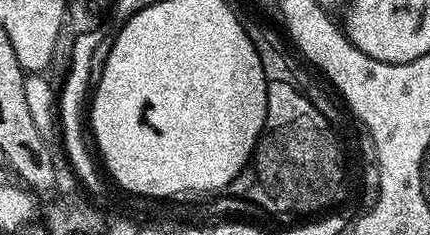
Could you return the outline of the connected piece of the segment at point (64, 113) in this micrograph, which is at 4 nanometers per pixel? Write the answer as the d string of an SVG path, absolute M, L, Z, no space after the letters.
M90 28L84 32L78 33L73 38L75 40L71 48L69 70L67 72L63 88L62 86L60 87L59 99L57 102L57 120L59 123L60 133L62 134L63 132L63 144L65 146L65 152L67 154L69 164L73 168L80 182L85 186L84 191L89 196L92 194L101 194L101 192L104 191L103 184L101 184L101 177L104 176L104 173L99 169L98 163L90 150L88 141L86 144L83 136L83 130L85 134L84 108L91 88L88 82L91 59L104 35L105 34L102 29L96 30L96 28Z

